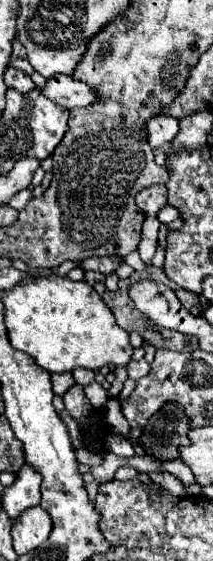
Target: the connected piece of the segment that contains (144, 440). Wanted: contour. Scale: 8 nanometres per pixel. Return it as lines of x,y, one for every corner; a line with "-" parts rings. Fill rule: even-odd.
167,403
149,419
147,427
143,427
139,441
147,457
157,461
173,461
181,459
179,447
191,443
187,437
189,429
191,423
183,413
183,407
179,403

